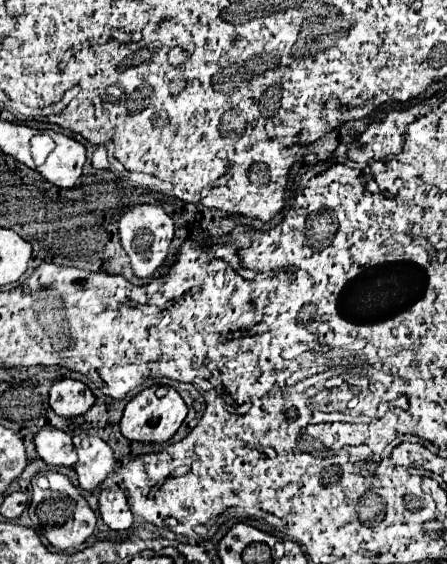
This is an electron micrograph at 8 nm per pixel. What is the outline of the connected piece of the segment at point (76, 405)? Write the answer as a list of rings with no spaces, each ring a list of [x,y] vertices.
[[[74,379],[54,381],[50,387],[50,407],[62,417],[76,417],[86,413],[94,403],[88,385]]]

